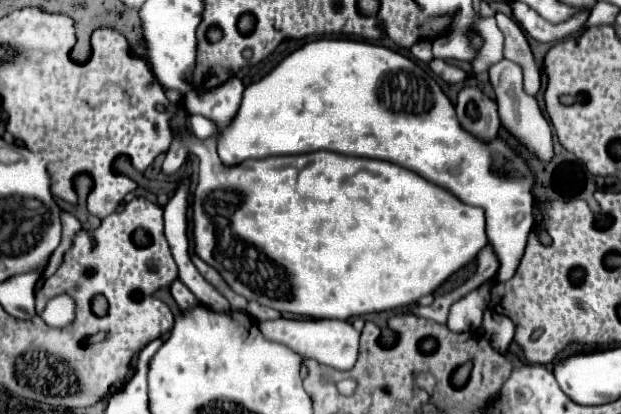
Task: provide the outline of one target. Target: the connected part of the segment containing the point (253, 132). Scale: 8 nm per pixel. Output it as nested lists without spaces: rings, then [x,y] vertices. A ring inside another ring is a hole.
[[[313,40],[297,48],[293,54],[283,58],[265,78],[247,86],[241,106],[235,114],[233,124],[217,130],[211,120],[201,115],[190,117],[190,128],[197,132],[197,138],[217,138],[217,153],[223,164],[235,166],[249,158],[267,158],[279,154],[307,154],[317,150],[331,150],[345,156],[375,158],[407,168],[421,178],[453,192],[463,204],[481,206],[487,216],[487,238],[489,246],[499,258],[499,272],[495,280],[505,282],[515,276],[521,258],[525,254],[527,236],[533,228],[533,176],[527,170],[525,162],[503,142],[493,140],[493,144],[477,144],[469,132],[457,124],[455,106],[443,94],[435,80],[421,70],[407,56],[377,44],[363,40]],[[407,72],[411,76],[411,88],[401,96],[401,108],[391,108],[381,98],[381,86],[385,78]],[[521,212],[521,222],[515,222],[515,216]]]

